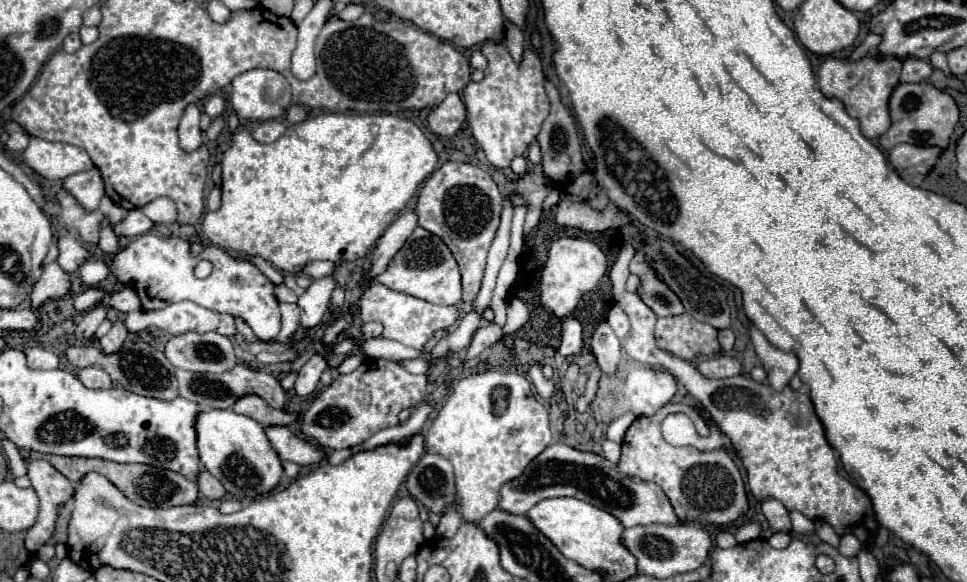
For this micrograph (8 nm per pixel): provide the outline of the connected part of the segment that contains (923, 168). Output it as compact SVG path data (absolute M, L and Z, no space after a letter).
M897 144L889 152L889 164L901 176L927 174L935 166L939 154L941 154L941 150L937 150L937 148L921 148L921 146L913 146L913 144Z

